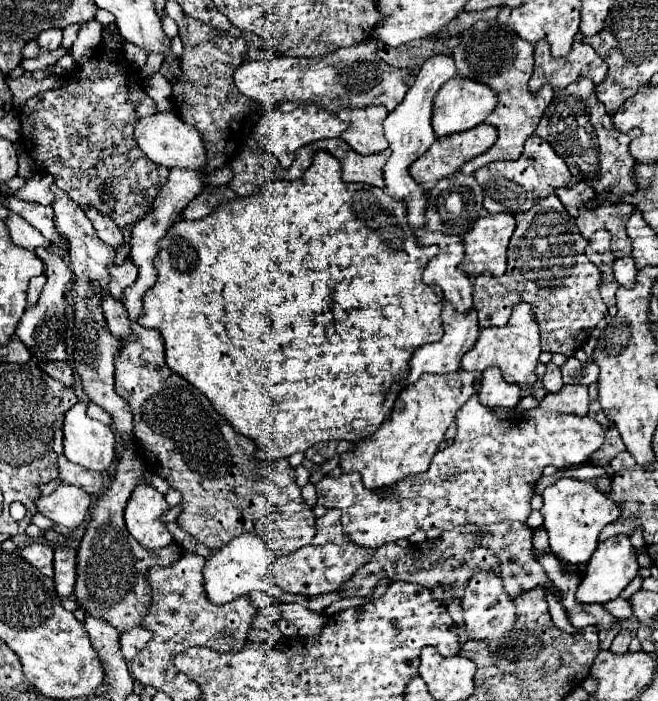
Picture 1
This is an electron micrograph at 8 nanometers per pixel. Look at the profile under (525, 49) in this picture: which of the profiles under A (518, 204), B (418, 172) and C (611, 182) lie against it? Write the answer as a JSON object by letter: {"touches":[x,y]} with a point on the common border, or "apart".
{"A":{"touches":[505,160]},"B":{"touches":[488,149]},"C":{"touches":[543,111]}}

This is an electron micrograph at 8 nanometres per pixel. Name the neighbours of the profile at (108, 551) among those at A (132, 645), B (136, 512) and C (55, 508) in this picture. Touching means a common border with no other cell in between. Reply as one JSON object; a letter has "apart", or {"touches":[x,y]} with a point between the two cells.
{"A":{"touches":[131,629]},"B":{"touches":[129,531]},"C":{"touches":[90,508]}}

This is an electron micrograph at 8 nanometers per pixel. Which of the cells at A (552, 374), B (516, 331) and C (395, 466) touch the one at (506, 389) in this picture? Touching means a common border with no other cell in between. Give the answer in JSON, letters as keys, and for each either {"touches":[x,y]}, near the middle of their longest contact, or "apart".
{"A":"apart","B":{"touches":[503,376]},"C":{"touches":[480,384]}}

